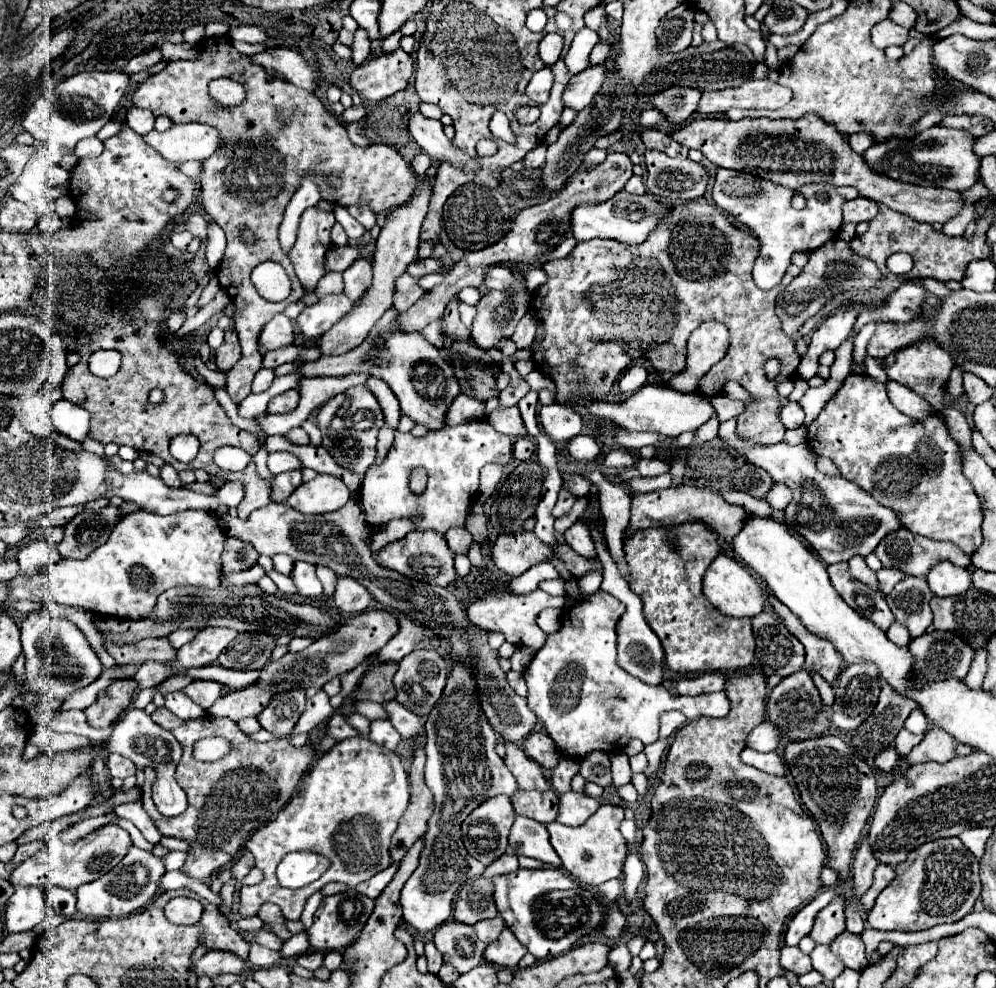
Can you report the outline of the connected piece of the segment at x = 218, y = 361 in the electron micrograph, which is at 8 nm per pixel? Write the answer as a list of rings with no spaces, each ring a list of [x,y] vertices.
[[[228,330],[224,336],[224,344],[215,350],[215,364],[221,372],[229,371],[240,358],[240,342],[234,330]]]

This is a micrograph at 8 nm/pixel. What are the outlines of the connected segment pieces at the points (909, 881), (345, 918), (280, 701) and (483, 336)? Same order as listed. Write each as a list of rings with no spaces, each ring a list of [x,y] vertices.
[[[940,838],[926,842],[912,850],[906,862],[894,868],[896,878],[878,894],[874,908],[868,912],[868,926],[876,930],[904,930],[904,932],[918,932],[928,930],[938,924],[952,924],[962,920],[968,912],[972,912],[974,902],[980,896],[980,878],[978,878],[978,862],[974,860],[972,852],[960,842],[960,838]]]
[[[346,890],[342,894],[326,896],[324,904],[318,908],[318,912],[314,916],[314,924],[306,930],[310,948],[314,948],[314,950],[342,950],[342,948],[350,946],[362,932],[372,910],[374,910],[374,900],[358,894],[356,890]]]
[[[292,690],[286,694],[278,694],[272,698],[270,706],[258,716],[258,722],[264,730],[272,732],[278,740],[288,738],[290,732],[294,730],[298,718],[302,716],[306,706],[304,690]]]
[[[514,272],[514,276],[516,276],[516,282],[518,282],[516,288],[490,290],[476,304],[478,314],[476,314],[474,324],[472,324],[472,342],[476,346],[484,348],[484,350],[496,348],[502,338],[510,338],[514,334],[514,328],[520,322],[520,318],[528,312],[528,290],[524,286],[524,274],[522,272]]]

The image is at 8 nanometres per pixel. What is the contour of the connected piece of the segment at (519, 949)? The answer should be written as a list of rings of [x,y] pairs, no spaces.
[[[504,928],[500,938],[488,944],[484,952],[484,960],[500,968],[516,968],[524,954],[526,954],[526,948],[510,934],[508,928]]]

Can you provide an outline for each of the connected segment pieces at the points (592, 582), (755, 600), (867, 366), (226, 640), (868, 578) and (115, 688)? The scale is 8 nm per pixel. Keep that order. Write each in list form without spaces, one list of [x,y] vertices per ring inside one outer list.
[[[594,572],[594,574],[588,574],[588,576],[580,578],[580,580],[578,580],[578,584],[580,584],[580,590],[582,590],[582,596],[580,596],[580,598],[576,598],[576,600],[568,600],[568,606],[576,604],[576,602],[584,600],[586,596],[594,594],[596,590],[600,590],[600,580],[602,580],[602,574],[598,574],[598,572]]]
[[[726,554],[716,556],[716,560],[706,570],[704,582],[702,582],[702,592],[708,598],[708,602],[712,602],[712,606],[718,612],[722,612],[724,616],[732,616],[732,618],[748,616],[748,618],[752,618],[764,610],[764,594],[762,594],[760,584],[752,576],[752,572]]]
[[[866,354],[864,360],[864,370],[868,376],[874,378],[880,383],[885,384],[888,381],[888,376],[884,372],[884,369],[881,367],[876,359],[872,358],[868,354]]]
[[[204,628],[194,640],[178,648],[178,658],[168,664],[170,668],[196,668],[216,662],[218,654],[238,636],[236,630],[230,628]]]
[[[854,556],[854,558],[850,558],[848,564],[850,564],[850,574],[852,574],[856,580],[860,580],[860,582],[864,582],[866,586],[870,586],[872,590],[878,590],[878,592],[880,592],[876,572],[872,572],[872,570],[866,566],[866,562],[864,562],[862,556]]]
[[[122,678],[114,680],[106,690],[102,690],[92,706],[84,710],[86,720],[94,728],[104,728],[110,726],[120,718],[122,712],[126,712],[136,696],[138,684],[134,678]]]

